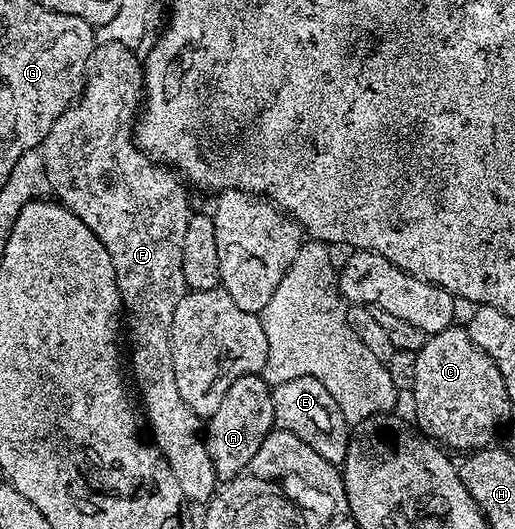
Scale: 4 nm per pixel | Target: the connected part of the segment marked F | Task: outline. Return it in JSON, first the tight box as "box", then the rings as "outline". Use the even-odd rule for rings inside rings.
{"box":[41,44,216,504],"outline":[[[125,44],[96,45],[87,65],[82,94],[72,102],[71,107],[61,112],[61,116],[57,116],[53,128],[43,140],[41,153],[47,163],[50,193],[66,210],[76,214],[90,228],[93,236],[97,236],[97,240],[105,244],[105,252],[109,252],[113,260],[117,288],[125,311],[125,334],[126,337],[127,334],[131,337],[129,374],[133,382],[135,377],[134,385],[145,411],[150,437],[165,456],[173,476],[177,476],[177,484],[181,484],[184,499],[203,504],[216,493],[215,469],[213,460],[209,460],[201,420],[193,412],[193,408],[189,408],[189,404],[181,400],[181,392],[177,392],[177,376],[173,376],[171,355],[173,312],[175,306],[181,304],[183,295],[188,293],[183,271],[183,253],[185,232],[189,228],[193,207],[191,198],[187,195],[188,183],[179,171],[154,162],[135,142],[135,123],[140,117],[144,98],[143,63],[140,55]]]}

